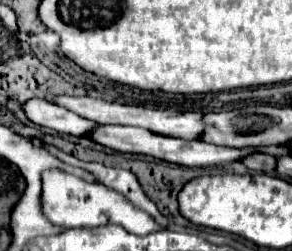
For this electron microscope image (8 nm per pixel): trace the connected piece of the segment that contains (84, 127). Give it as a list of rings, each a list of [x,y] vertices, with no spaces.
[[[31,99],[23,105],[23,109],[33,123],[41,127],[49,127],[59,133],[69,133],[75,137],[85,137],[93,129],[93,125],[99,127],[99,123],[89,123],[89,119],[81,119],[79,115],[65,111],[65,107],[45,99]]]

